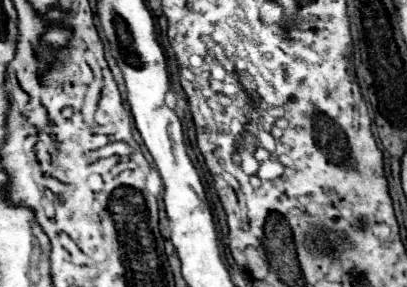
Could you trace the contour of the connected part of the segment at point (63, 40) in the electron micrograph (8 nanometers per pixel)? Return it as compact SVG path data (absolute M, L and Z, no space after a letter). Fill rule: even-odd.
M50 28L44 36L42 36L42 40L48 44L48 46L52 46L52 48L62 48L62 46L66 46L68 44L68 40L70 40L70 32L66 30L66 28Z

